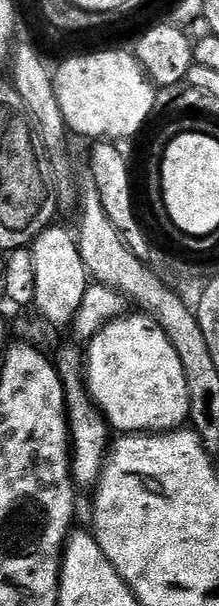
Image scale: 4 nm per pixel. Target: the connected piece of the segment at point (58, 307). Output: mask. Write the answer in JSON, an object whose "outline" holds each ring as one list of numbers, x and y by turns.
{"outline":[[50,225,40,235,36,236,30,244,30,250,34,257,34,289,37,311,49,324,71,324,76,318,76,310,80,307,82,297,86,293,90,276,86,265,82,261,82,253,76,244,75,234,64,227]]}

